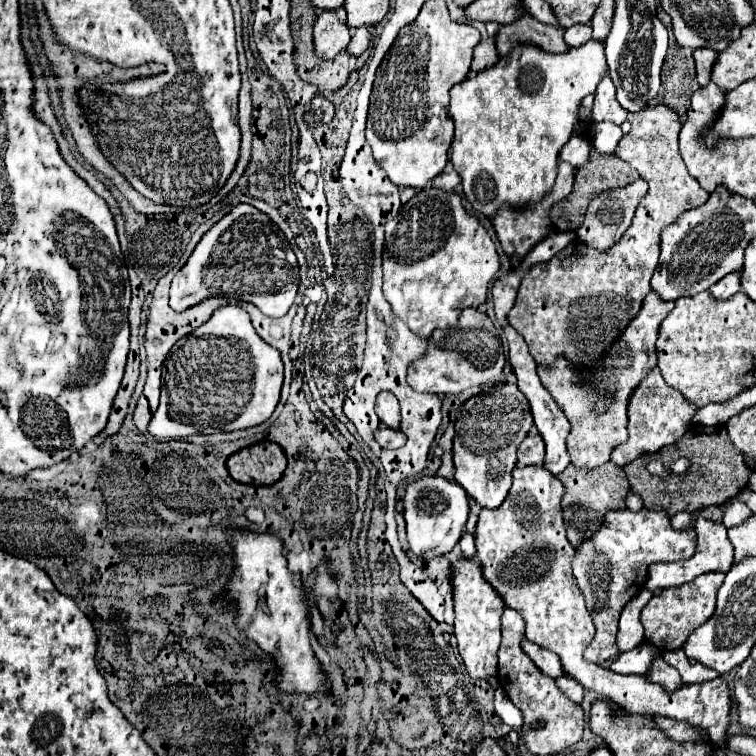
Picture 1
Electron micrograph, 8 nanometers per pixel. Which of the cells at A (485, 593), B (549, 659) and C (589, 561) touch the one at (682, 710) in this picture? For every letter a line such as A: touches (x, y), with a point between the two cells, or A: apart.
A: touches (489, 583)
B: touches (549, 650)
C: touches (587, 610)

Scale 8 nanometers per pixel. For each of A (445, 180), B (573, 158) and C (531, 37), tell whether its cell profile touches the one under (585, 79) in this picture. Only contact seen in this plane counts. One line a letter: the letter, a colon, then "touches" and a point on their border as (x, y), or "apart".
A: touches (458, 174)
B: touches (563, 146)
C: touches (538, 47)

